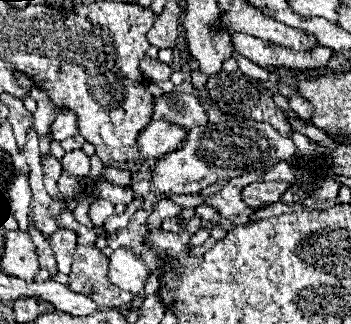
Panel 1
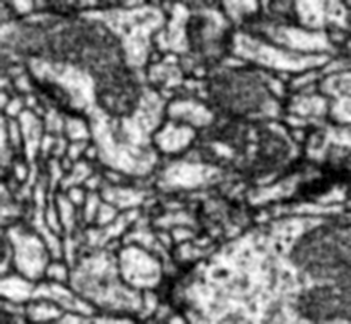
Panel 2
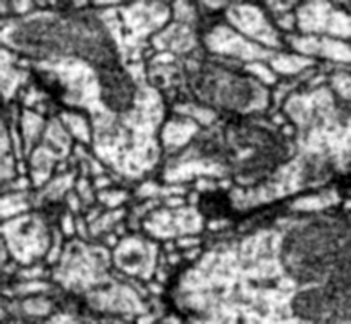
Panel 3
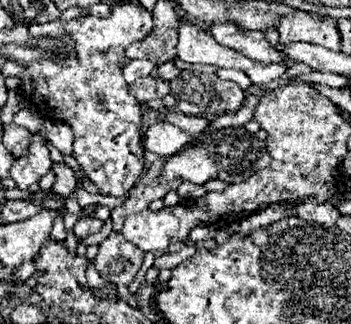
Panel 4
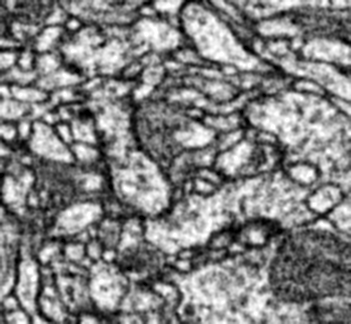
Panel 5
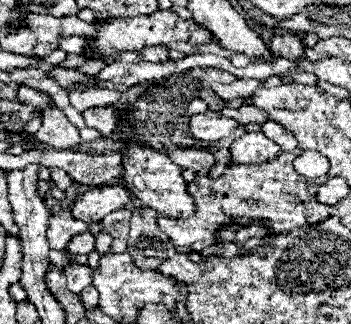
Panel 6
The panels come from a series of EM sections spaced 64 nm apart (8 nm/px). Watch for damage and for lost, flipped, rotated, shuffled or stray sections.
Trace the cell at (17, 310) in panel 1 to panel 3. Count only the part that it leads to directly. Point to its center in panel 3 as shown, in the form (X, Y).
(41, 307)

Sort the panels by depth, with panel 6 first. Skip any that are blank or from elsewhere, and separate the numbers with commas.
6, 5, 4, 3, 2, 1

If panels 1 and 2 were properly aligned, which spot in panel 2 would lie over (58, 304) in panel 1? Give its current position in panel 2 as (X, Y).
(66, 308)

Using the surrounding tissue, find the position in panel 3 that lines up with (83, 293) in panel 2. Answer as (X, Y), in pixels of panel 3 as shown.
(76, 289)

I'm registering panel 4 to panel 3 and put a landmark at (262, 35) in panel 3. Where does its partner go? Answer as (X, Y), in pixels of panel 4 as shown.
(237, 41)

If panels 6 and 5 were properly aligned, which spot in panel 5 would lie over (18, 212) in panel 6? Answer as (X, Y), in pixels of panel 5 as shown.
(11, 224)

